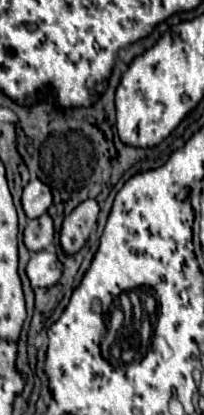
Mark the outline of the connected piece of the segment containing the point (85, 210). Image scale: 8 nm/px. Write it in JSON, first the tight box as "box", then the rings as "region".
{"box":[61,199,99,253],"region":[[[87,199],[77,205],[63,221],[61,227],[61,247],[67,253],[77,253],[89,239],[99,215],[99,203],[95,199]]]}

